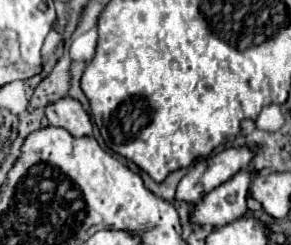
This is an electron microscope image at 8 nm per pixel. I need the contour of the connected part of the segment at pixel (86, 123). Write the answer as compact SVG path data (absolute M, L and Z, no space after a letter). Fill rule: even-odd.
M64 97L62 101L48 105L46 117L50 125L66 129L72 137L92 137L92 121L84 107L72 97Z

